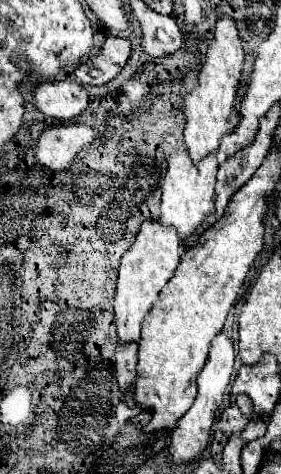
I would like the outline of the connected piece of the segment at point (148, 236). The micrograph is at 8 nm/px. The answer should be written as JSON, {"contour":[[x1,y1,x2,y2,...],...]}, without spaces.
{"contour":[[145,217,133,245,123,253,117,277,115,295,115,325,121,341,139,341,141,321,149,313,151,305,157,303,161,289,173,277,181,259,181,239,173,227,161,225,157,219]]}

